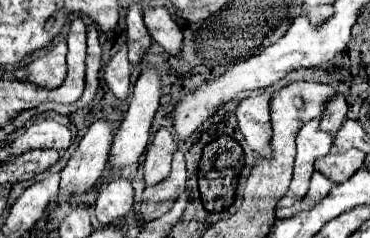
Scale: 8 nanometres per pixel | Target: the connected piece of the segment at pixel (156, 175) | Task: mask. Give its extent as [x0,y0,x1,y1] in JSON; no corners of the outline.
[145,128,177,186]

